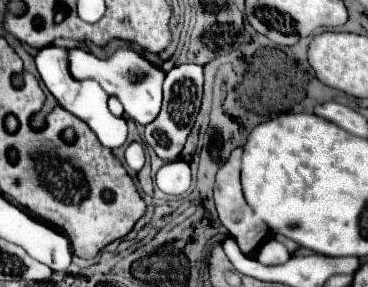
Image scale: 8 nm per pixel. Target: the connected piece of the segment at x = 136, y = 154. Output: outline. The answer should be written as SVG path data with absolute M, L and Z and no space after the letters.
M130 143L126 149L126 163L134 169L140 171L144 165L144 147L142 143Z

